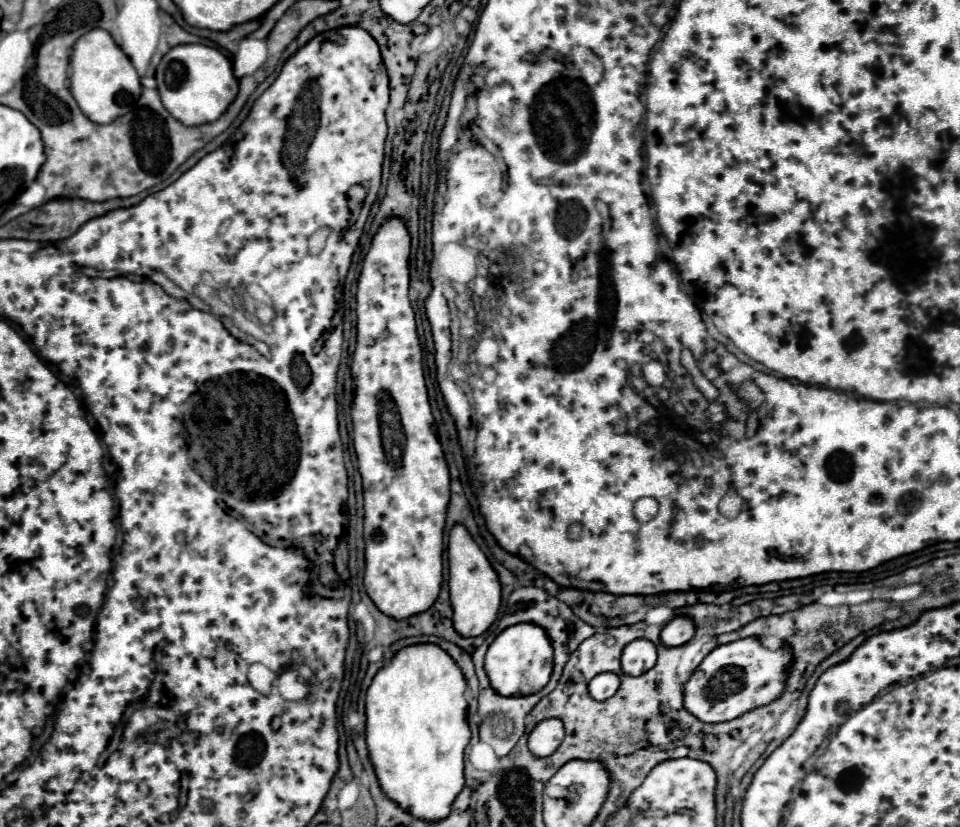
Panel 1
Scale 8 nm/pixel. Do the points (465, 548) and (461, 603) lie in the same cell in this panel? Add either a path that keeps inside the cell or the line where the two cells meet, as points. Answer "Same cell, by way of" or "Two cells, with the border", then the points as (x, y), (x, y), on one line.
Same cell, by way of (465, 575)

